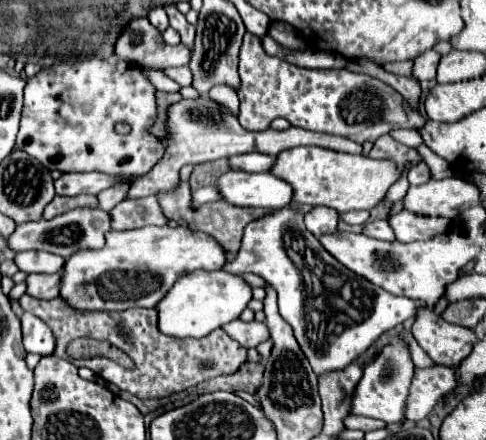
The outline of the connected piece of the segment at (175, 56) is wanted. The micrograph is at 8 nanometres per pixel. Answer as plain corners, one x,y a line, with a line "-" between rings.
136,17
116,39
114,55
138,67
182,67
190,61
190,51
180,45
164,43
160,31
146,17

